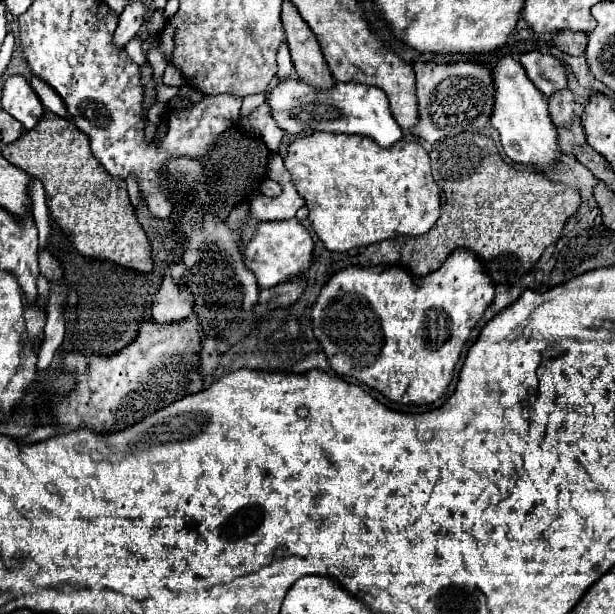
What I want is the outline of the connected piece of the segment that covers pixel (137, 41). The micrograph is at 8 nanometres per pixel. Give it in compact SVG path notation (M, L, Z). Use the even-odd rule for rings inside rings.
M134 36L134 40L130 40L130 44L126 44L126 52L128 52L128 58L146 58L144 52L142 52L142 36Z

